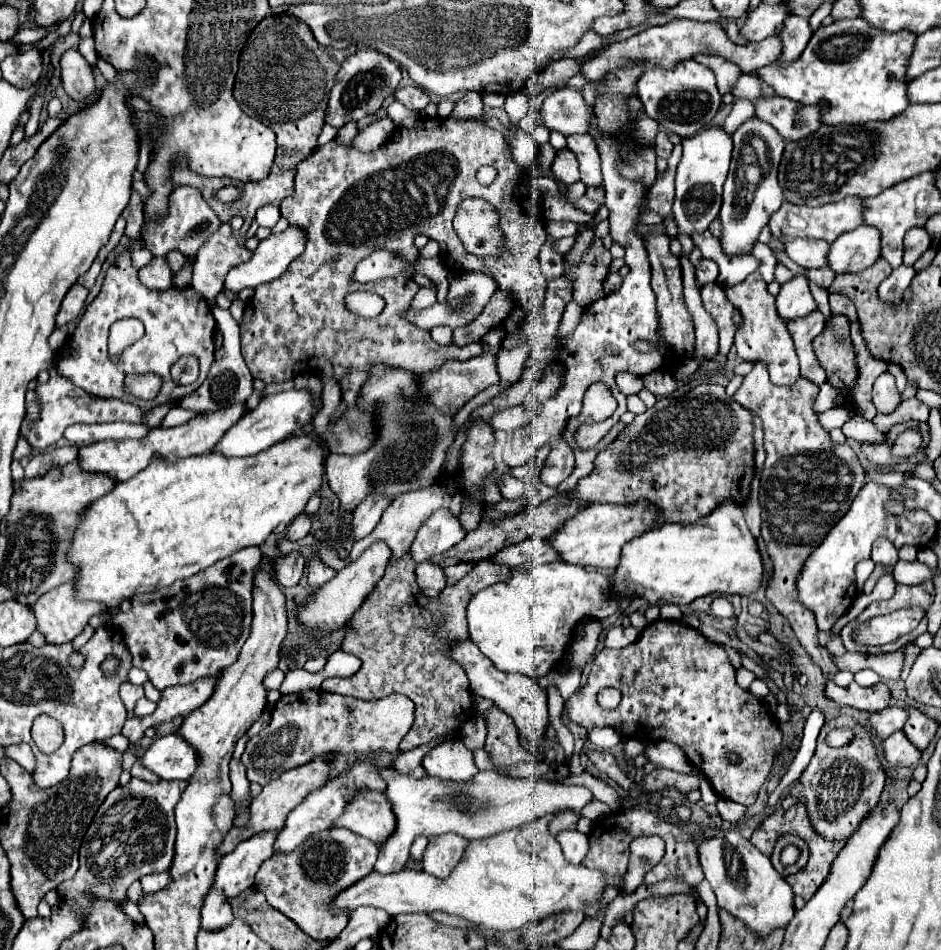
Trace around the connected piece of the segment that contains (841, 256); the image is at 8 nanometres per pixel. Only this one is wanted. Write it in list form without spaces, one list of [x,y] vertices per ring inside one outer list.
[[[857,226],[841,234],[827,252],[827,266],[837,272],[859,272],[879,258],[879,232],[871,226]]]

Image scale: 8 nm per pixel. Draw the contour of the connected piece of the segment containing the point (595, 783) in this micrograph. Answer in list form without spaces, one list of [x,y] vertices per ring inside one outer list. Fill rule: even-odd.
[[[583,772],[580,775],[568,776],[566,778],[558,780],[557,783],[584,786],[592,792],[596,800],[607,804],[612,812],[620,810],[620,797],[616,793],[616,791],[612,787],[610,787],[605,781],[591,775],[590,773]]]

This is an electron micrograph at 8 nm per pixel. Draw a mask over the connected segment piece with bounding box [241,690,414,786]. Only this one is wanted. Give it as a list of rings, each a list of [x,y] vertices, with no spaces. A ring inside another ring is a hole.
[[[303,690],[281,696],[273,708],[271,722],[247,742],[241,762],[247,768],[249,782],[265,786],[285,770],[327,754],[369,754],[377,750],[393,754],[413,722],[414,704],[401,694],[366,701],[325,690]]]

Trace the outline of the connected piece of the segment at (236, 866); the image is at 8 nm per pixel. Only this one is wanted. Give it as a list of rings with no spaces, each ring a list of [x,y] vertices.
[[[263,832],[263,836],[245,840],[235,852],[223,856],[215,870],[213,888],[223,890],[227,898],[235,898],[251,888],[255,872],[271,856],[271,840],[275,840],[275,832]]]

